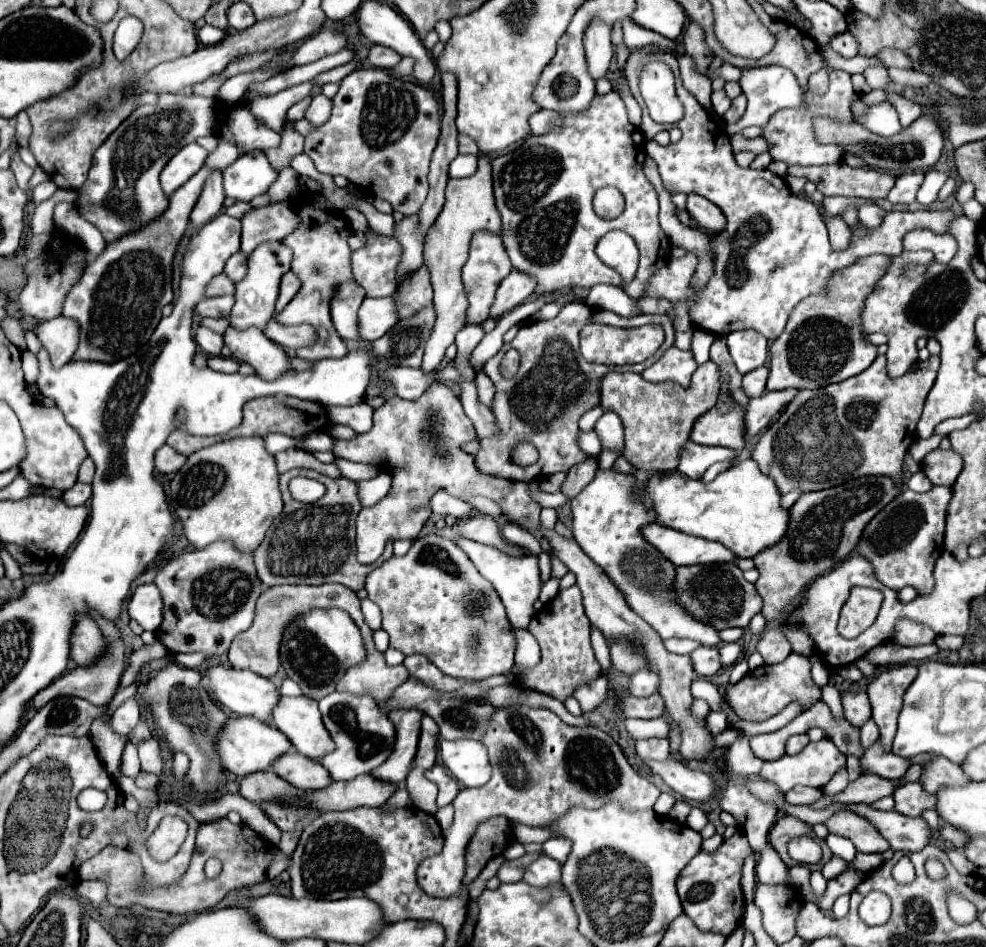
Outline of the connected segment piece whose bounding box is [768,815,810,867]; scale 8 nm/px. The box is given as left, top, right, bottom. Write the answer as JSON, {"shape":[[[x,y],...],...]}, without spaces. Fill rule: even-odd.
{"shape":[[[782,815],[776,823],[774,823],[774,827],[772,827],[772,831],[770,831],[770,835],[768,835],[768,841],[770,841],[770,845],[778,851],[778,855],[782,857],[782,861],[790,867],[790,863],[792,865],[798,865],[794,859],[790,859],[790,855],[788,855],[788,843],[794,839],[794,837],[802,837],[802,835],[810,835],[810,827],[808,827],[808,823],[802,823],[800,819],[794,819],[792,815]]]}

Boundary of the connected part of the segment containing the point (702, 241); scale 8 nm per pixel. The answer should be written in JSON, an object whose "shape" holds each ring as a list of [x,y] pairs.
{"shape":[[[650,157],[644,159],[644,175],[648,177],[648,181],[654,185],[656,193],[658,193],[658,199],[660,199],[660,227],[662,227],[664,235],[670,239],[670,243],[674,247],[682,247],[682,249],[694,253],[696,259],[698,259],[696,273],[692,275],[692,289],[698,293],[698,291],[704,289],[704,285],[708,283],[708,279],[714,273],[712,247],[710,247],[712,237],[706,235],[706,233],[702,233],[700,229],[686,227],[686,225],[682,225],[676,219],[676,215],[674,215],[676,207],[670,201],[670,193],[662,187],[662,181],[658,179],[656,163]]]}

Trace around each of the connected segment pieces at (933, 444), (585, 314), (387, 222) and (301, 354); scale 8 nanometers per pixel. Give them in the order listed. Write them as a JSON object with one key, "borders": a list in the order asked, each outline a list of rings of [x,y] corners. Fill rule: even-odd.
{"borders":[[[[932,435],[930,439],[916,439],[912,445],[910,445],[910,453],[912,453],[912,457],[920,463],[922,461],[922,457],[926,455],[926,453],[930,453],[930,451],[934,451],[938,445],[940,445],[940,435]]],[[[572,301],[562,307],[562,311],[550,319],[550,321],[536,321],[530,325],[524,325],[518,335],[506,343],[486,365],[484,373],[492,379],[496,387],[492,413],[496,417],[496,435],[490,439],[478,439],[480,449],[472,455],[476,469],[484,475],[496,475],[512,481],[530,481],[530,479],[542,479],[544,475],[552,475],[558,472],[567,473],[572,465],[578,465],[590,455],[586,455],[576,445],[578,435],[578,419],[582,413],[590,411],[600,403],[600,385],[606,373],[610,371],[632,371],[642,373],[646,367],[650,367],[656,359],[662,357],[662,353],[674,345],[674,327],[670,317],[666,315],[636,315],[636,317],[622,317],[614,311],[606,309],[592,309],[582,301]],[[584,323],[604,323],[614,327],[640,327],[648,323],[658,323],[666,331],[666,339],[662,347],[644,363],[630,365],[630,367],[602,367],[602,365],[590,365],[586,359],[582,359],[580,347],[578,347],[578,333],[584,327]],[[508,349],[516,349],[520,353],[520,367],[512,377],[504,377],[500,373],[502,357]],[[518,441],[530,441],[538,449],[539,457],[536,463],[526,467],[518,467],[510,461],[510,449]]],[[[362,199],[362,201],[358,203],[358,209],[366,215],[368,225],[370,225],[370,229],[372,229],[374,233],[386,235],[386,237],[394,237],[394,219],[392,219],[392,215],[378,213],[378,211],[372,207],[372,203],[368,203],[366,199]]],[[[302,201],[296,205],[296,213],[300,217],[300,227],[282,239],[282,243],[290,245],[294,251],[292,259],[292,271],[296,275],[302,275],[302,291],[282,309],[280,313],[274,315],[276,323],[280,325],[298,325],[298,323],[310,323],[318,331],[318,341],[316,344],[299,348],[296,351],[297,357],[307,361],[318,361],[326,358],[340,358],[348,353],[346,343],[340,339],[337,331],[330,319],[330,297],[336,291],[336,285],[352,279],[350,271],[350,247],[346,243],[346,237],[350,233],[350,225],[342,215],[338,213],[326,213],[316,209],[310,201]]]]}

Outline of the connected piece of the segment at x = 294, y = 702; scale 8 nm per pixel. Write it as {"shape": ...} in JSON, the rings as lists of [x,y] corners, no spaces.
{"shape":[[[280,695],[278,705],[272,713],[272,725],[282,731],[298,753],[316,759],[316,753],[326,753],[334,749],[330,743],[330,735],[322,725],[318,701],[300,695],[300,697],[284,697]]]}

